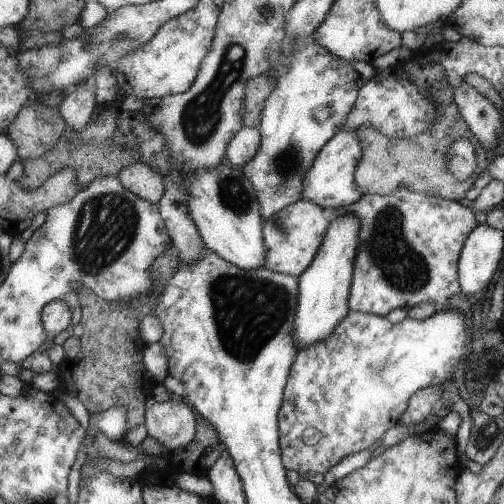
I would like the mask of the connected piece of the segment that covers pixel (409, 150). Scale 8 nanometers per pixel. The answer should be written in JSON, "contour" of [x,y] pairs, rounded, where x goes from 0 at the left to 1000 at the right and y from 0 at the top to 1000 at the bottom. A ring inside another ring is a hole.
{"contour":[[[835,115],[831,119],[812,119],[808,127],[808,147],[827,163],[839,177],[847,177],[853,192],[861,194],[865,212],[871,212],[869,234],[853,256],[847,256],[835,270],[821,270],[813,276],[776,276],[750,256],[724,248],[706,258],[716,286],[722,290],[722,306],[714,313],[704,341],[704,361],[714,367],[724,387],[770,387],[784,381],[792,371],[808,371],[829,383],[861,379],[863,391],[875,391],[889,399],[917,399],[927,389],[927,381],[942,369],[942,355],[958,337],[968,337],[968,329],[994,306],[962,298],[958,288],[946,278],[938,260],[931,254],[919,228],[907,218],[909,210],[887,196],[875,179],[879,167],[879,143],[875,131],[839,131],[835,135]],[[933,278],[948,308],[948,337],[927,359],[911,359],[891,337],[889,298],[903,280]]]}

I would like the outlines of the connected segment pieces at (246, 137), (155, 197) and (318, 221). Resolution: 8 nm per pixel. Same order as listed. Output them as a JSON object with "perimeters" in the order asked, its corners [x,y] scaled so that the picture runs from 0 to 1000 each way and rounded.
{"perimeters":[[[[482,252],[454,284],[446,317],[462,329],[484,329],[516,300],[520,262],[512,254]]],[[[278,317],[250,329],[234,349],[250,375],[308,405],[313,405],[327,385],[327,353],[304,329]]],[[[601,391],[526,438],[524,482],[532,496],[530,530],[567,546],[591,550],[601,546],[627,514],[659,433],[651,417]]]]}

